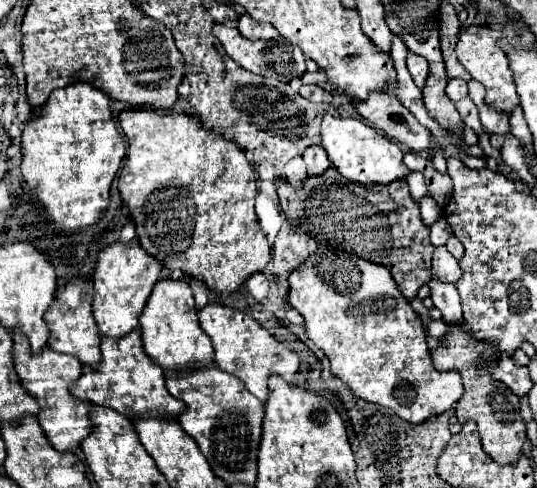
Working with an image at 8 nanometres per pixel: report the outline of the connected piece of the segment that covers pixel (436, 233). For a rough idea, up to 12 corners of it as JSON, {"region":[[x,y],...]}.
{"region":[[447,219],[431,225],[431,243],[445,245],[451,237]]}

